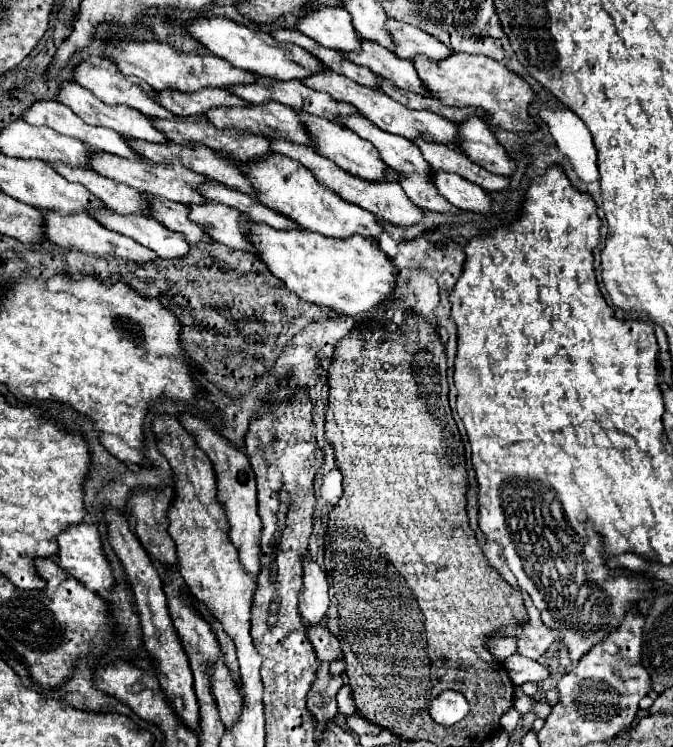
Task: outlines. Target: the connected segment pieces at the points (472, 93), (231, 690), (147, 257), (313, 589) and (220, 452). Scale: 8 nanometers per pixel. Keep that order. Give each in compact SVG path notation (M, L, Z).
M452 53L450 57L434 63L426 57L416 57L414 67L426 85L428 91L432 91L444 105L454 107L478 107L486 111L486 123L516 131L516 133L532 133L536 131L536 123L530 115L530 101L536 99L536 93L530 89L530 85L506 65L488 59L486 55L470 55L470 53Z
M222 657L216 661L216 665L212 665L210 683L212 683L212 693L214 693L218 709L220 709L220 719L224 721L226 729L230 729L230 725L234 725L238 721L240 709L244 705L242 705L242 695L238 693Z
M44 211L44 221L46 221L46 237L50 237L52 243L64 247L64 249L76 249L84 255L92 257L112 257L112 259L128 259L134 263L148 263L156 261L156 253L144 249L130 237L124 237L120 233L112 233L110 229L104 229L94 217L78 213L78 215L60 215L56 211Z
M304 559L304 591L300 595L300 615L310 625L320 625L326 621L326 611L330 607L326 573L318 563Z
M184 413L180 417L182 427L196 439L196 445L208 455L208 459L214 465L214 473L216 473L216 483L218 483L218 501L222 503L224 511L226 511L226 519L230 523L230 543L238 549L240 553L240 563L246 569L246 573L256 581L258 573L260 573L260 531L262 531L262 521L258 517L258 501L256 501L256 479L254 479L254 471L250 467L248 457L244 455L244 451L234 449L234 445L230 441L226 441L224 437L220 437L218 433L214 433L206 421L192 417L188 413Z

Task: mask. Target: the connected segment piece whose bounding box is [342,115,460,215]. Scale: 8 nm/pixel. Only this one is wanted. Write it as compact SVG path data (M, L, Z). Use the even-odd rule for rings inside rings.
M352 115L352 117L346 117L342 119L342 125L346 125L348 129L352 129L354 133L358 133L362 139L368 139L378 151L380 151L380 157L382 161L396 169L400 173L400 185L404 189L404 193L418 205L422 207L424 211L434 211L434 213L452 213L452 215L458 215L460 209L456 209L454 205L448 205L448 201L444 201L444 197L440 197L438 189L436 189L436 183L432 181L432 169L430 165L424 161L420 149L416 149L416 145L400 135L392 135L392 133L386 133L382 131L380 127L376 127L372 121L368 121L366 117L360 117L360 115Z

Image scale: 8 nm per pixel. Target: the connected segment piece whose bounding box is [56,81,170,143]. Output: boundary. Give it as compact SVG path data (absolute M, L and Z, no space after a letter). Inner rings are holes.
M70 81L70 83L64 83L62 85L64 89L60 89L60 95L56 101L68 105L78 117L82 117L86 123L90 125L102 125L102 127L110 127L114 131L118 131L120 135L124 135L126 139L140 139L140 141L152 141L152 143L170 143L170 139L154 127L152 119L150 117L144 117L144 113L136 111L136 109L128 109L124 105L104 105L98 97L94 97L92 93L88 93L88 89L80 87L78 83Z

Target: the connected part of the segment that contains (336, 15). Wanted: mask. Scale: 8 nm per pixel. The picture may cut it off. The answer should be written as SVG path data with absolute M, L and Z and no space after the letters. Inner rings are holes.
M322 7L312 11L304 19L296 23L298 31L318 41L324 47L342 51L342 53L358 53L362 39L356 33L346 9L342 7Z

